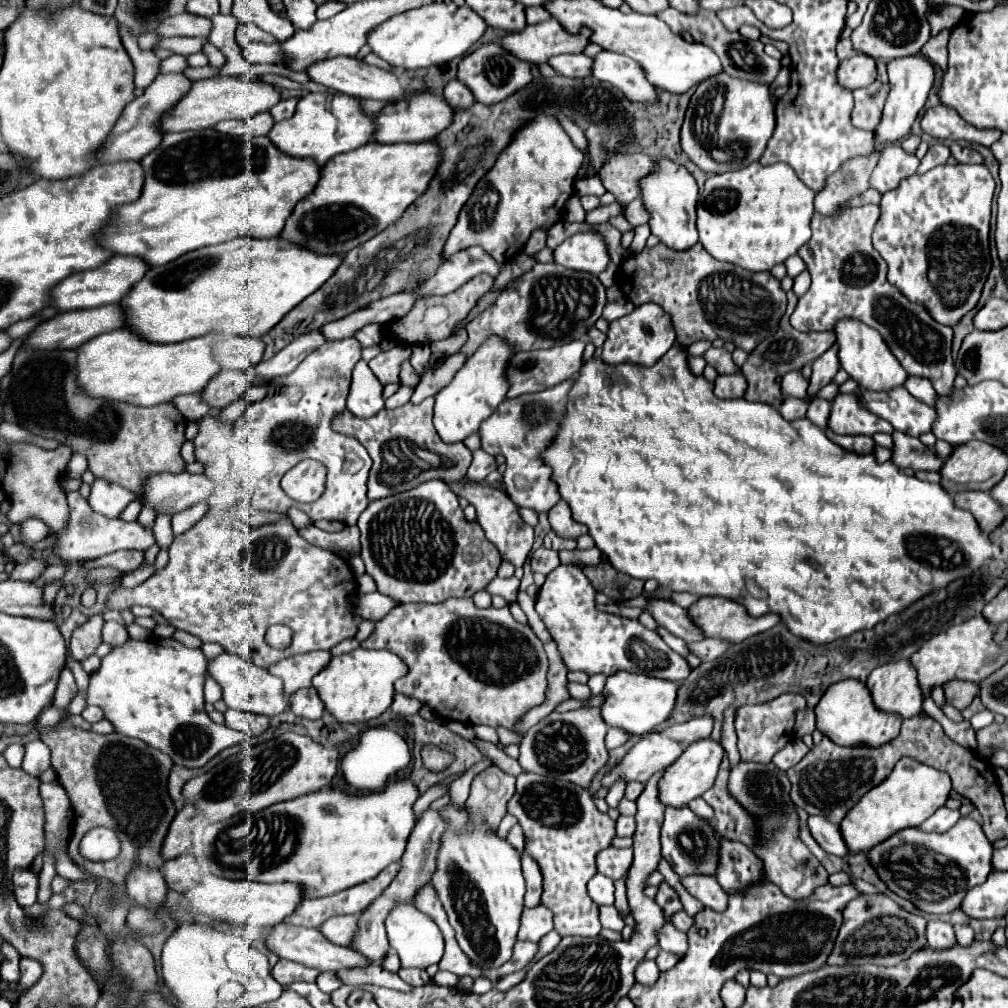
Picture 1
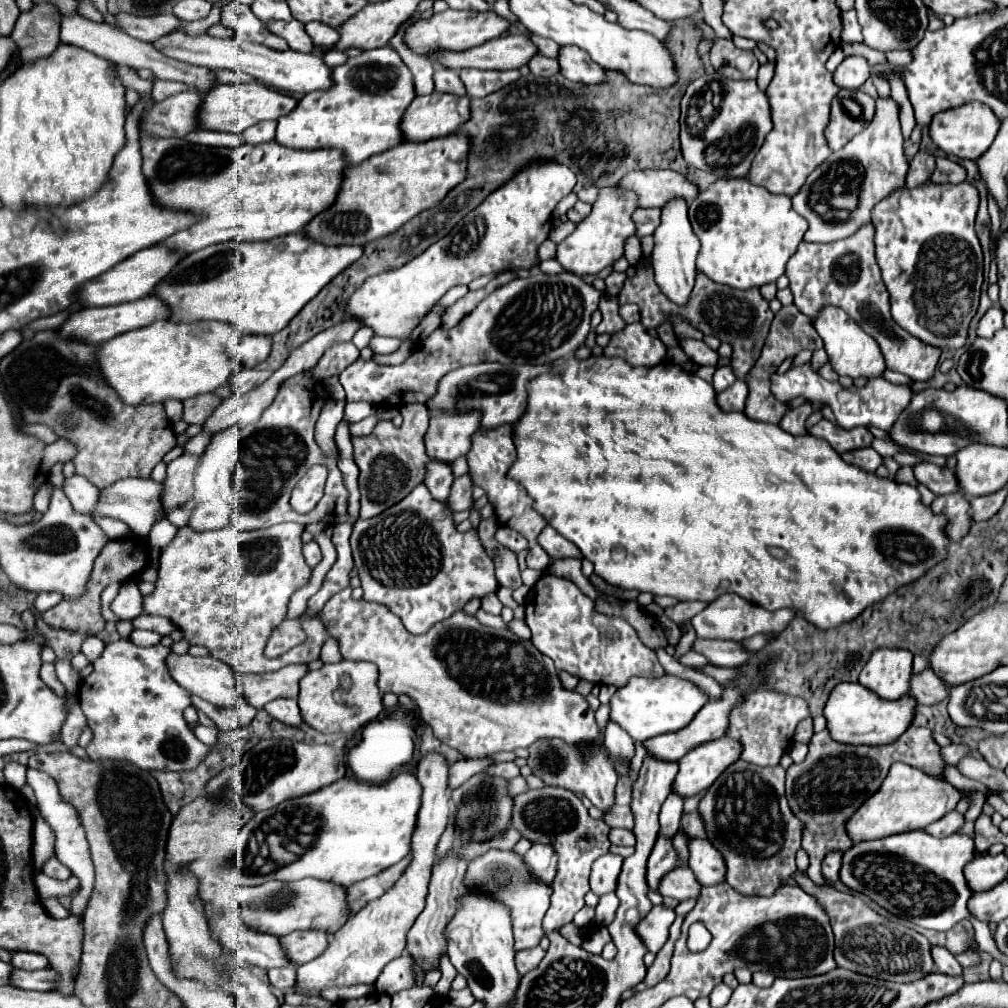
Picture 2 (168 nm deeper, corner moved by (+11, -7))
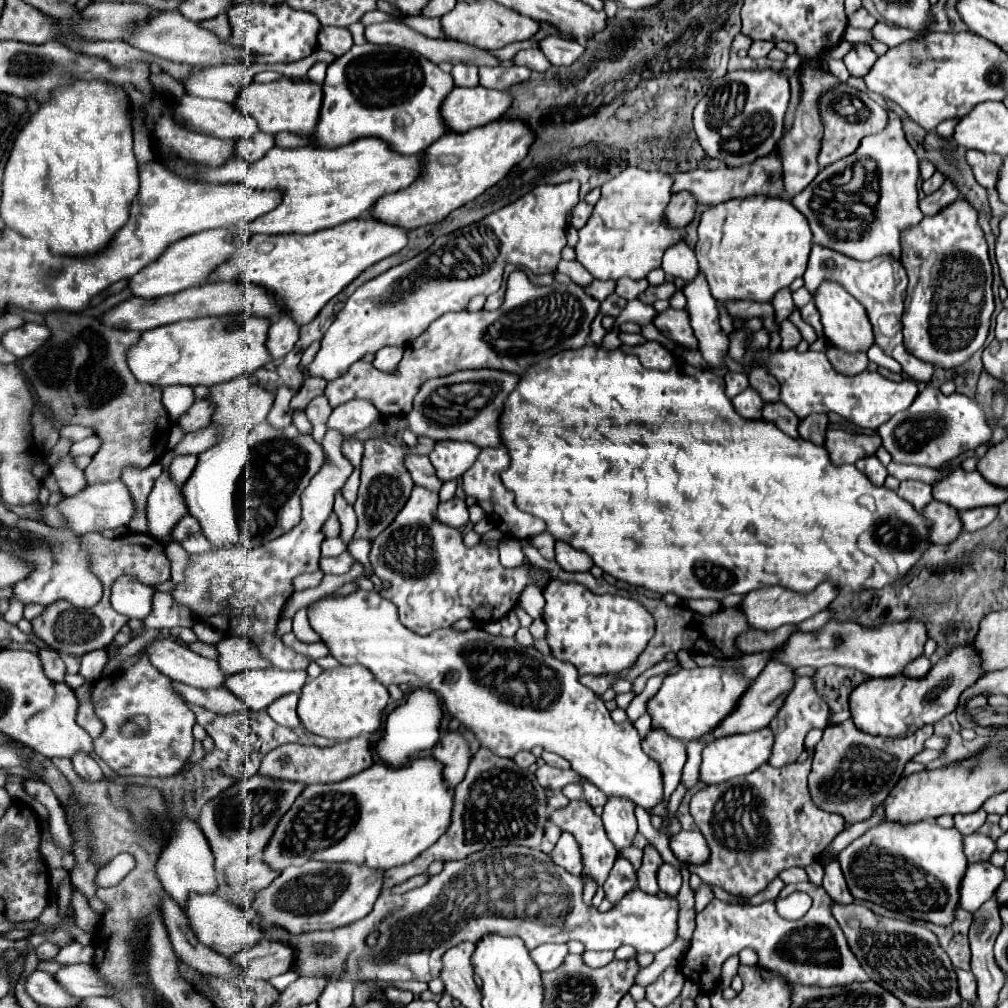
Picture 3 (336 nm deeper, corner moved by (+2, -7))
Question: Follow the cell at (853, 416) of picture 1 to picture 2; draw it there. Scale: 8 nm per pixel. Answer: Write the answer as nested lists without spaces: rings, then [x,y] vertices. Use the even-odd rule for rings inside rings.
[[[821,419],[815,427],[811,427],[809,435],[825,439],[839,455],[847,451],[855,451],[859,447],[871,447],[871,441],[873,441],[873,435],[865,427],[855,427],[847,431],[847,429],[833,425],[827,419]]]

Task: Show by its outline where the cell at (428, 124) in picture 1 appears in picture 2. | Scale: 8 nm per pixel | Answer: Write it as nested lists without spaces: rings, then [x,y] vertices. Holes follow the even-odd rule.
[[[433,91],[431,95],[417,97],[405,111],[401,129],[407,141],[429,141],[457,133],[457,129],[471,119],[471,97],[443,95]]]

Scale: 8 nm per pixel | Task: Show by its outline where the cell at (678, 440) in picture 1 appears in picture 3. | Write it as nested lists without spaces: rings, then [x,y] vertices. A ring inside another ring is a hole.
[[[588,343],[576,351],[562,351],[560,355],[554,355],[552,359],[538,363],[536,367],[532,367],[532,371],[526,371],[520,377],[516,391],[512,391],[512,395],[506,399],[500,429],[502,443],[510,451],[510,467],[502,471],[502,481],[510,491],[514,491],[516,505],[530,515],[540,517],[546,523],[548,533],[554,535],[554,539],[566,541],[574,549],[586,551],[592,557],[594,565],[598,565],[602,571],[630,585],[640,585],[662,595],[676,593],[682,599],[722,601],[728,595],[746,595],[748,591],[770,585],[782,585],[784,589],[792,589],[796,593],[806,595],[814,591],[824,579],[828,579],[838,591],[862,593],[866,589],[882,589],[896,581],[882,569],[882,565],[876,563],[876,559],[872,559],[860,549],[858,537],[864,531],[870,531],[872,541],[880,549],[894,553],[898,577],[904,577],[930,547],[928,537],[932,525],[908,501],[900,499],[892,489],[884,485],[874,485],[868,479],[868,475],[858,471],[854,465],[834,465],[824,445],[814,445],[800,437],[792,439],[784,435],[778,427],[772,427],[772,423],[762,419],[744,419],[734,411],[730,399],[726,397],[722,377],[716,377],[710,369],[698,369],[684,361],[674,363],[670,371],[650,371],[640,365],[636,355],[626,355],[620,349],[608,351],[604,347]],[[864,497],[870,497],[872,505],[862,503]],[[774,529],[778,529],[776,541],[772,539]]]

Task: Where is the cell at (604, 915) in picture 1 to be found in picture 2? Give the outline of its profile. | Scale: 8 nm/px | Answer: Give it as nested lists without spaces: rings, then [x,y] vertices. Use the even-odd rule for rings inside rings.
[[[583,907],[577,915],[575,915],[575,925],[581,925],[581,927],[589,927],[593,921],[595,921],[595,909],[591,909],[591,907]]]

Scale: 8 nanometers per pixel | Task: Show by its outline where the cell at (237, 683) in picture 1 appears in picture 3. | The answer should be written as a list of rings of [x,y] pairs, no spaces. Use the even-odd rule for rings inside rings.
[[[176,639],[156,641],[146,649],[146,653],[150,663],[172,681],[192,685],[196,689],[218,689],[226,685],[228,675],[220,669],[216,659],[202,657]]]

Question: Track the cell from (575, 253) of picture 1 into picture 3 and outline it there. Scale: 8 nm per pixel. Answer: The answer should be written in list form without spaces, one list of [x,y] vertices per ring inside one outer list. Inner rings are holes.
[[[628,167],[624,169],[618,177],[602,185],[602,197],[594,205],[592,217],[588,223],[578,231],[580,239],[576,245],[576,261],[580,261],[596,279],[620,279],[620,277],[630,277],[630,279],[644,279],[652,269],[660,267],[664,251],[682,239],[682,231],[670,229],[664,223],[664,207],[668,199],[672,197],[670,193],[672,179],[666,173],[658,171],[642,171],[638,167]]]

